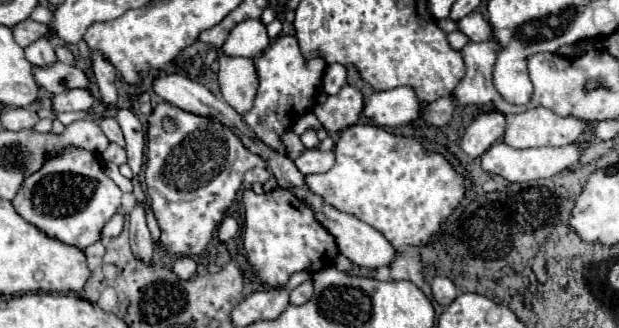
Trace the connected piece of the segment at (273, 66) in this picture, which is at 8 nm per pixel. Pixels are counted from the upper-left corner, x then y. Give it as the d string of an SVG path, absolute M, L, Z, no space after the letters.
M284 34L274 44L270 44L266 52L254 60L254 64L258 76L258 92L254 98L254 108L250 112L244 112L242 120L250 126L256 140L270 144L270 148L278 154L286 154L282 134L290 130L290 126L300 116L314 110L316 98L322 92L326 60L322 56L312 56L310 60L304 58L296 36Z

